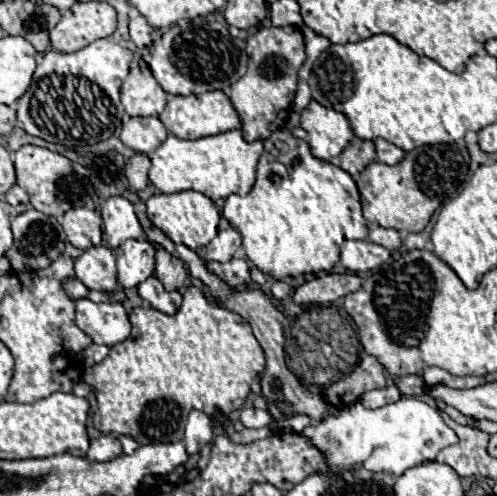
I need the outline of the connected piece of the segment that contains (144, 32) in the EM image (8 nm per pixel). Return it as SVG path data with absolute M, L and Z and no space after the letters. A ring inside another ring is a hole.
M143 16L129 22L129 34L131 34L131 40L135 42L137 48L149 48L151 46L153 28L149 26L149 22Z

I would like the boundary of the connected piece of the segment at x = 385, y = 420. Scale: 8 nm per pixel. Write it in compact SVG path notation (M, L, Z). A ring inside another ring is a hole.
M415 396L401 398L399 402L377 410L367 410L361 402L355 402L345 406L337 416L331 416L317 426L307 426L303 434L327 454L327 462L335 474L345 470L369 470L399 476L407 468L435 460L439 450L459 442L457 434L439 416L439 410Z

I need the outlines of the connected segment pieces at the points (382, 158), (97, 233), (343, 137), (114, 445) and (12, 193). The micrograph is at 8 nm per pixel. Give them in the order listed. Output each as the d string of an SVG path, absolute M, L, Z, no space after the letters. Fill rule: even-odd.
M383 138L375 140L375 148L377 148L377 160L379 162L399 164L405 158L405 152L399 146L395 146L395 144L391 144L391 142L383 140Z
M87 206L69 210L63 216L63 230L75 248L91 248L101 244L101 214Z
M315 100L301 112L301 126L309 134L311 154L323 162L333 162L353 138L347 116L327 110Z
M105 434L97 440L91 440L91 448L87 452L87 458L91 462L107 462L107 460L113 460L121 454L121 442L117 440L117 436L113 434Z
M13 186L13 188L7 192L7 202L9 202L11 206L29 204L29 196L27 196L27 192L25 192L21 186Z

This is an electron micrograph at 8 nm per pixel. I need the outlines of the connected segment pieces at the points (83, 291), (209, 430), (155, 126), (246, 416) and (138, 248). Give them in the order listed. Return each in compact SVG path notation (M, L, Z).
M73 278L73 280L69 280L67 284L65 284L65 290L67 290L67 294L73 298L73 300L79 300L79 298L85 298L87 294L89 294L89 288L83 284L83 282L79 282L77 278Z
M193 410L185 428L185 446L189 454L197 454L207 442L213 440L213 426L207 414Z
M157 116L127 118L121 130L121 142L135 152L149 154L161 146L167 138L167 130Z
M257 408L241 410L241 424L245 428L263 428L267 426L267 422L271 422L271 416L267 414L267 410L257 410Z
M125 240L117 250L117 282L135 288L155 272L155 248L147 240Z

